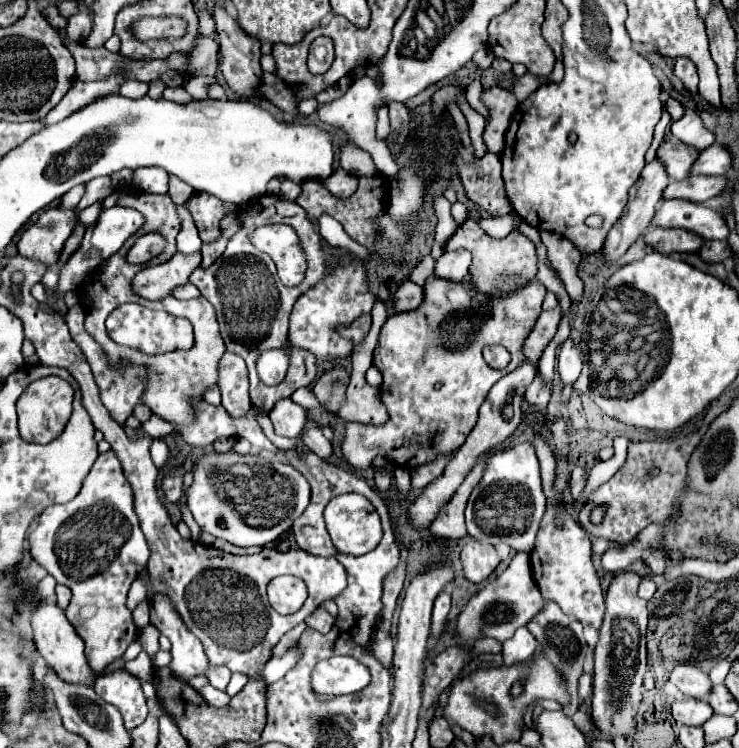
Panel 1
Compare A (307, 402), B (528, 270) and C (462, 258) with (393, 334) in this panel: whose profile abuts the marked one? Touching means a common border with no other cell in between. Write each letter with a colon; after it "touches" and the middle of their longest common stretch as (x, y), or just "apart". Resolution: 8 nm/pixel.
A: apart
B: touches (496, 294)
C: touches (450, 278)

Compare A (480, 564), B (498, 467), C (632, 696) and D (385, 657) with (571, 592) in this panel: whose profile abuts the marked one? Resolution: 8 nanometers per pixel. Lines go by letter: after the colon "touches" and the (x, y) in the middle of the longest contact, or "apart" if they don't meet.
A: apart
B: touches (543, 495)
C: touches (604, 610)
D: apart

